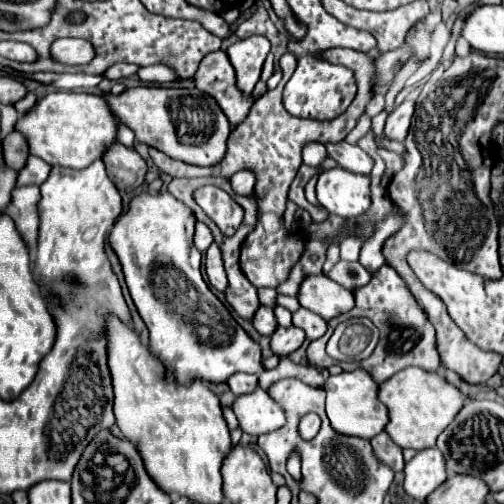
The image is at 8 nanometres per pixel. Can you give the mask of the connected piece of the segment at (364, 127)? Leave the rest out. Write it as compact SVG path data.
M364 113L364 115L358 119L358 123L356 123L356 127L352 129L352 133L346 137L346 141L348 141L348 143L358 143L358 141L370 131L370 121L372 121L372 119Z

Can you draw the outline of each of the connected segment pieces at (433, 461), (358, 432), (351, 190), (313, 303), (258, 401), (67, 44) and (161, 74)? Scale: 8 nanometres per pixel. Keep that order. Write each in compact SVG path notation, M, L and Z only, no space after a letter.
M436 447L418 451L414 459L410 459L404 467L404 491L424 501L432 491L446 480L444 457Z
M364 369L342 371L340 375L330 375L324 383L326 391L326 415L332 429L340 435L352 435L362 439L372 439L388 423L388 409L378 399L378 385Z
M342 167L326 169L318 177L316 195L328 213L358 217L370 207L370 177L344 171Z
M310 275L300 285L298 303L328 321L352 309L352 291L326 279L326 275Z
M260 387L248 395L240 395L232 409L240 421L240 429L254 437L280 429L286 423L282 407Z
M56 39L50 55L66 65L86 65L94 59L94 47L86 39Z
M150 65L150 67L140 67L138 77L148 83L164 83L164 81L174 81L176 75L172 69L166 69L160 65Z

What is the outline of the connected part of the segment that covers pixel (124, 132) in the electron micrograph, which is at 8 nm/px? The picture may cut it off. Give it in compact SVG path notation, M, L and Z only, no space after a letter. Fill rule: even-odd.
M118 122L117 138L123 145L132 148L134 147L134 132L121 122Z

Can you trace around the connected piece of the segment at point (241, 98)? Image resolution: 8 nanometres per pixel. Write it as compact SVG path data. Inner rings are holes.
M222 49L208 53L202 59L194 75L194 81L200 91L212 95L218 101L232 127L236 127L236 123L240 123L244 115L248 115L254 99L238 91L234 69L228 61L228 55Z

